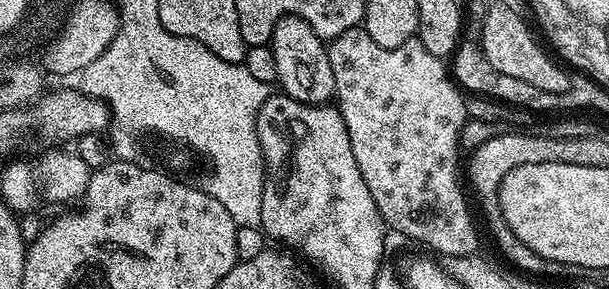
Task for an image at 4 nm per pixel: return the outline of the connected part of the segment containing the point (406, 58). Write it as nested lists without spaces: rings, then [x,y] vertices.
[[[361,26],[339,34],[333,40],[328,41],[327,47],[331,74],[335,74],[335,106],[341,111],[341,117],[347,126],[347,134],[351,138],[351,154],[355,154],[355,162],[359,162],[359,174],[363,174],[363,182],[367,182],[367,190],[371,190],[371,198],[375,198],[375,206],[382,220],[392,231],[394,228],[399,235],[410,236],[411,239],[418,240],[419,243],[426,244],[427,247],[449,256],[448,258],[474,255],[478,251],[477,228],[473,225],[473,216],[469,213],[469,204],[465,201],[461,180],[457,177],[457,143],[460,142],[461,131],[465,128],[465,122],[467,123],[466,97],[455,83],[446,61],[440,56],[431,54],[431,50],[427,50],[427,46],[423,46],[416,38],[403,42],[403,46],[394,48],[379,46],[379,42],[373,41],[371,34],[367,34]]]

